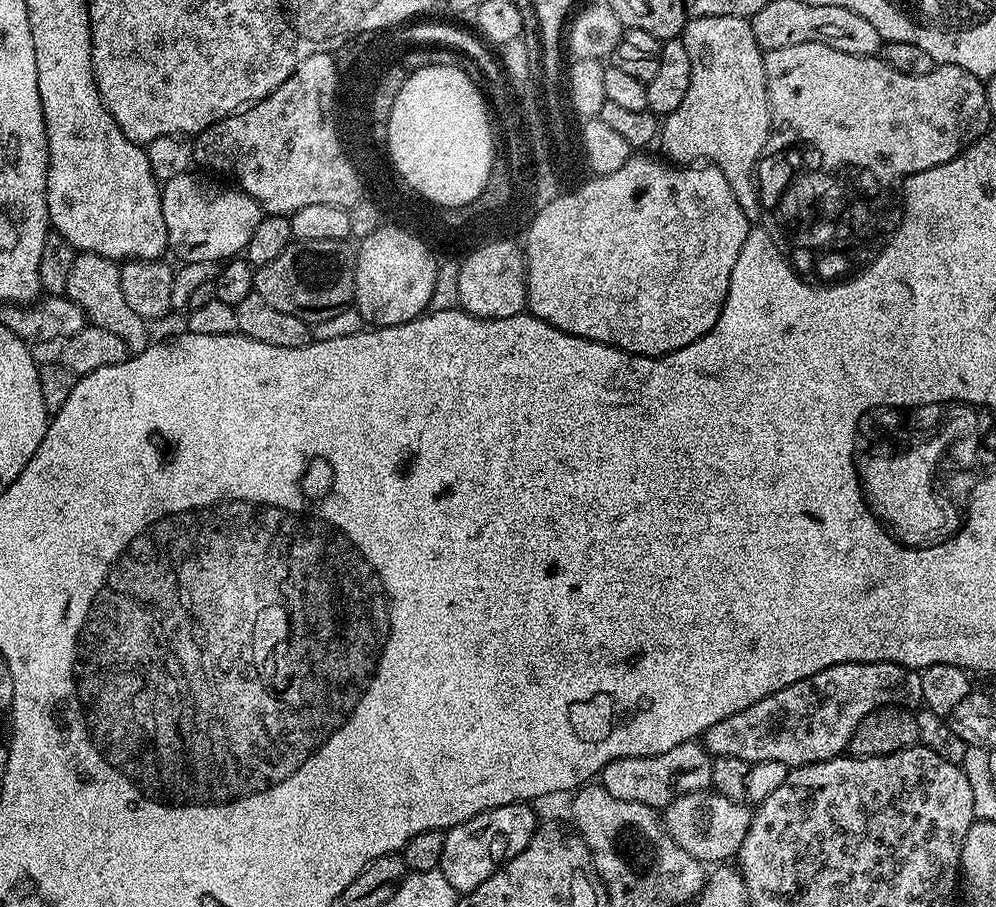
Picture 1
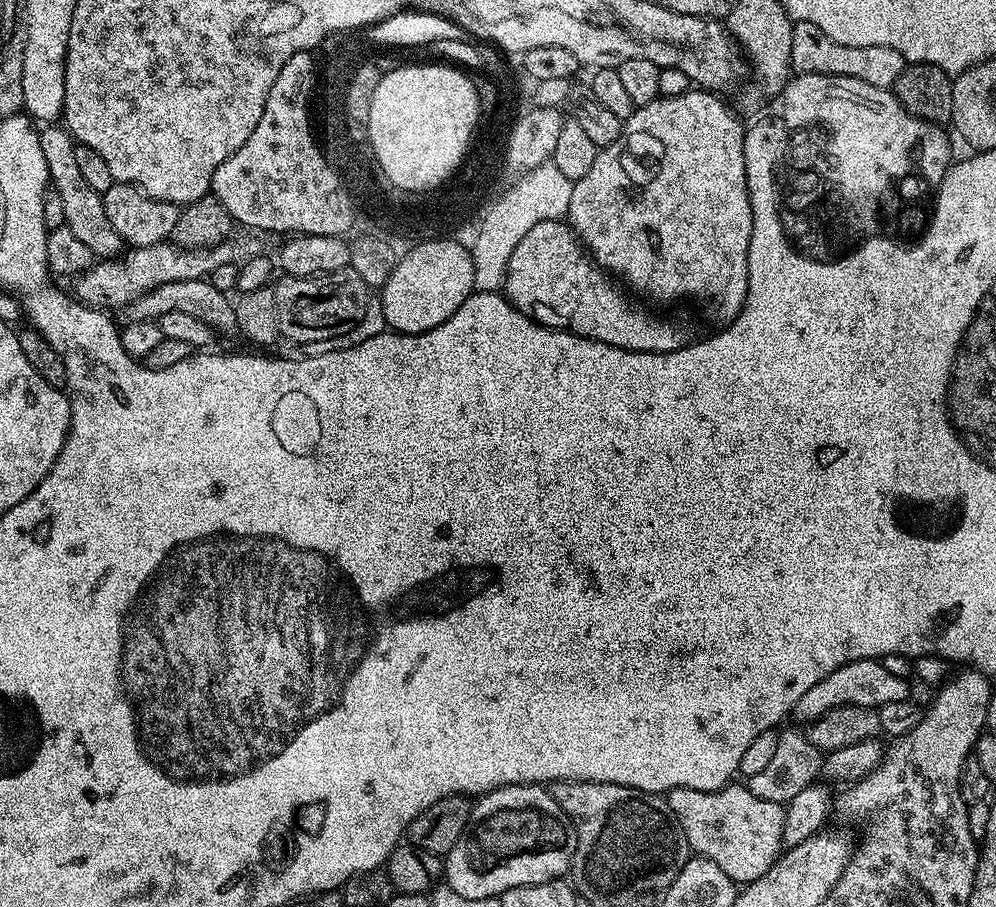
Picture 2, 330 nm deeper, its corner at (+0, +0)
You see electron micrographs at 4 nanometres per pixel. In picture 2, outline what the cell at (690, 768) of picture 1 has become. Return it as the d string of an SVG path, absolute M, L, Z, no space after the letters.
M730 782L725 788L713 792L672 788L666 793L666 799L676 821L680 823L680 829L686 834L689 849L695 855L714 862L714 866L722 869L722 874L726 874L736 885L743 886L762 878L762 874L766 874L777 856L781 855L785 805L766 802L755 796L743 783L736 783Z

